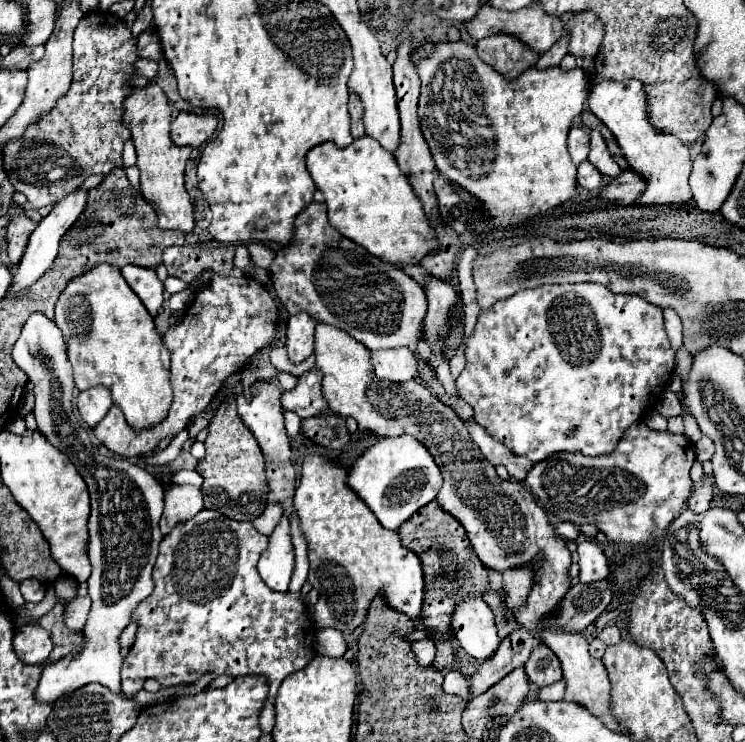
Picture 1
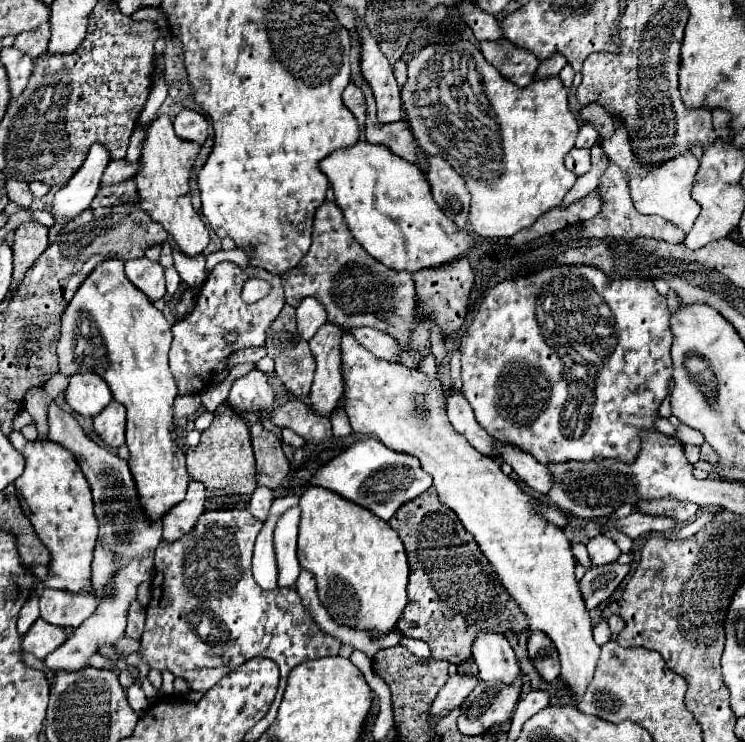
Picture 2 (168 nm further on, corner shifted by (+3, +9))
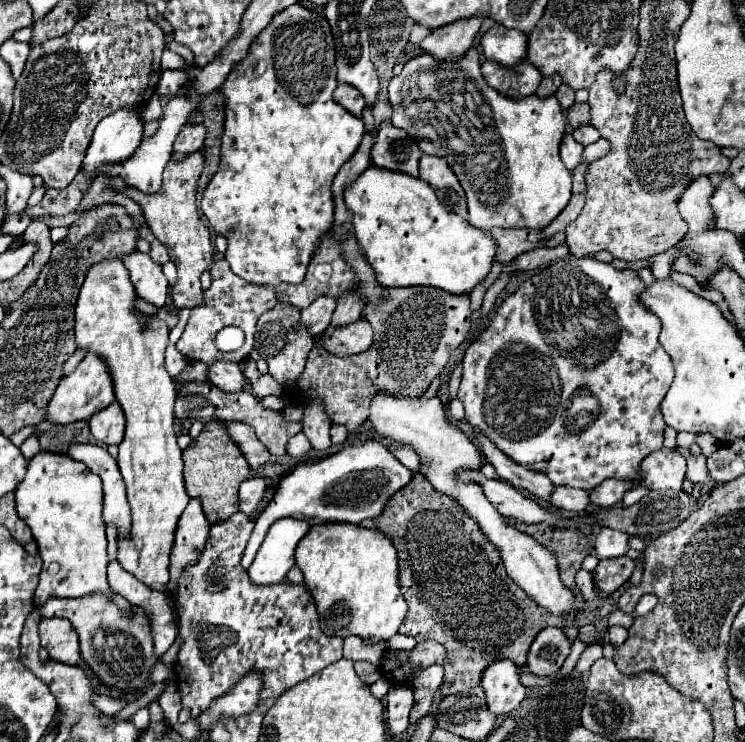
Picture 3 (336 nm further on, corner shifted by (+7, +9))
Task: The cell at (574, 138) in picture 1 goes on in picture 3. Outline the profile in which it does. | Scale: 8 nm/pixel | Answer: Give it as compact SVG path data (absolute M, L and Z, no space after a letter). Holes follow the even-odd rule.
M580 126L580 128L576 128L576 130L572 130L572 136L580 142L580 144L592 144L592 142L596 142L598 138L600 138L600 134L596 132L596 128L594 126Z

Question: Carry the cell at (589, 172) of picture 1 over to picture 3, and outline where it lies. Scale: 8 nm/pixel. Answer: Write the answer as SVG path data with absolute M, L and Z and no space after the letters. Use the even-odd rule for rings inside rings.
M566 134L560 144L560 158L568 170L574 170L582 162L582 152L584 152L584 146L578 144L572 138L572 134Z

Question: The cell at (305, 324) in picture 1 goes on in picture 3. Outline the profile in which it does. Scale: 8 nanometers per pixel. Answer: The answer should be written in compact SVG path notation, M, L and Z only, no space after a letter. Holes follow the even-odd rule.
M320 296L306 310L300 312L304 326L312 336L320 336L328 328L334 306L336 306L336 300L332 300L330 296Z

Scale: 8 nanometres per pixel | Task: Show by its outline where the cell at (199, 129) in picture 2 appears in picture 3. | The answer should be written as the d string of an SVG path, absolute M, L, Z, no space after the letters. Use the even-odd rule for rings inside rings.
M194 122L184 124L176 136L176 142L174 142L174 152L176 152L174 158L180 160L186 156L186 152L200 150L204 144L204 136L206 136L204 124L194 124Z

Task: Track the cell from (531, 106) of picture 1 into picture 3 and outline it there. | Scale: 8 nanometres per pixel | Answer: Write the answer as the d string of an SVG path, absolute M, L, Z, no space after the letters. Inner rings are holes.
M470 48L460 60L436 60L430 54L422 54L404 64L400 76L394 76L388 84L388 98L394 106L392 124L404 128L420 146L424 154L448 158L450 168L458 176L468 198L468 222L480 230L500 228L546 228L568 204L572 194L572 172L568 172L560 160L558 148L566 134L566 118L556 96L540 98L536 94L514 100L506 98L488 86L480 72L480 56L476 48ZM428 70L436 72L438 96L414 96L414 86L426 88Z

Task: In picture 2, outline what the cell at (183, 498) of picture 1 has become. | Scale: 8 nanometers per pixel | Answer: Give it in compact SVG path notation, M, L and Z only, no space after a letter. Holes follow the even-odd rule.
M190 482L188 494L182 504L174 506L168 516L164 516L164 540L166 542L176 542L184 534L192 532L196 526L196 520L200 514L204 514L204 484L200 482Z

